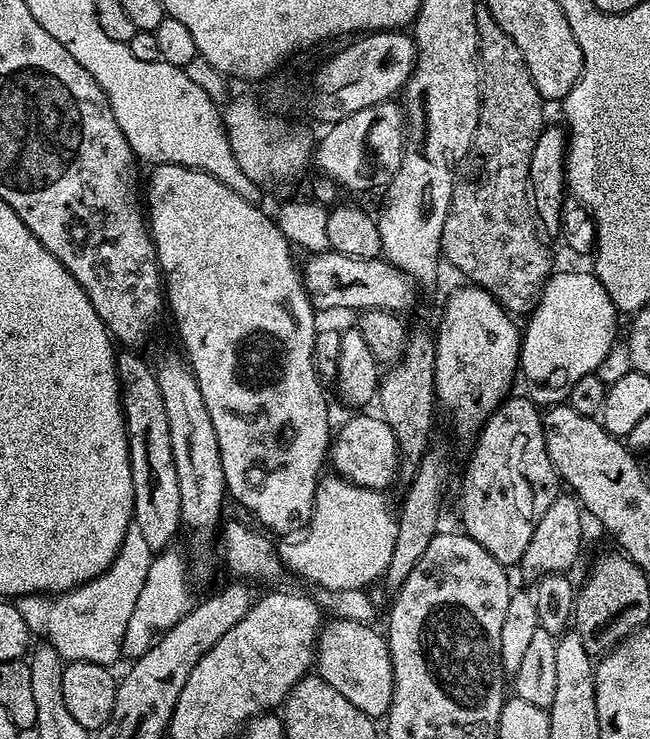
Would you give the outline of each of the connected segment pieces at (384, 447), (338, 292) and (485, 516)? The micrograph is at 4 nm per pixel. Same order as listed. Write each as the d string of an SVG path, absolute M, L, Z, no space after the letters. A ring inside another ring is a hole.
M352 414L352 417L340 428L340 433L335 433L330 444L330 464L333 464L337 473L343 474L352 483L363 488L374 488L377 490L388 490L392 484L392 475L398 472L398 453L396 451L396 439L394 430L379 415L360 416L364 414Z
M327 250L309 255L307 259L308 265L302 268L302 279L312 307L317 310L385 308L388 312L404 314L416 300L418 288L412 277L383 258L350 258L341 252Z
M509 395L493 410L475 437L472 457L460 484L460 520L464 535L474 538L499 564L519 565L542 514L558 495L556 468L546 454L541 409L527 395Z

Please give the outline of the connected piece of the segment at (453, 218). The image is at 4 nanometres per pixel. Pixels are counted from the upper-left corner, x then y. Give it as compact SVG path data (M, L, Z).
M484 3L476 6L476 29L480 39L480 117L476 127L476 137L471 151L476 152L476 164L480 173L473 180L457 179L456 188L452 191L450 210L446 214L446 226L442 226L440 251L443 259L448 260L464 276L469 276L477 288L484 288L509 314L516 312L531 313L540 299L540 291L553 275L552 256L546 245L540 241L541 233L534 223L534 212L530 207L528 175L530 158L540 133L546 127L544 121L545 101L541 100L530 78L530 70L522 58L522 50L514 46L514 38L494 22L490 10Z

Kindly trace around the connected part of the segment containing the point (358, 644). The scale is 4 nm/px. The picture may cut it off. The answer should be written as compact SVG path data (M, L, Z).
M338 619L328 623L321 627L316 642L315 671L330 682L346 702L354 702L362 714L387 717L394 694L394 670L387 639L381 633L379 636L372 624Z

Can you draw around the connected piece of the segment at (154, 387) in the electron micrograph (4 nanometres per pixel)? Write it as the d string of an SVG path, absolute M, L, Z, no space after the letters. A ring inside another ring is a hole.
M124 350L121 351L116 357L116 376L120 380L120 398L124 405L124 425L128 431L128 449L130 450L130 470L132 471L132 477L134 478L134 510L132 511L132 519L134 526L142 530L146 546L150 546L150 550L153 554L161 553L169 547L173 542L172 539L176 536L176 531L181 531L182 525L180 522L180 511L182 510L182 498L178 498L178 470L174 470L174 450L170 446L170 422L166 418L166 406L162 402L162 390L158 386L156 381L156 373L140 356L135 356L135 351Z

